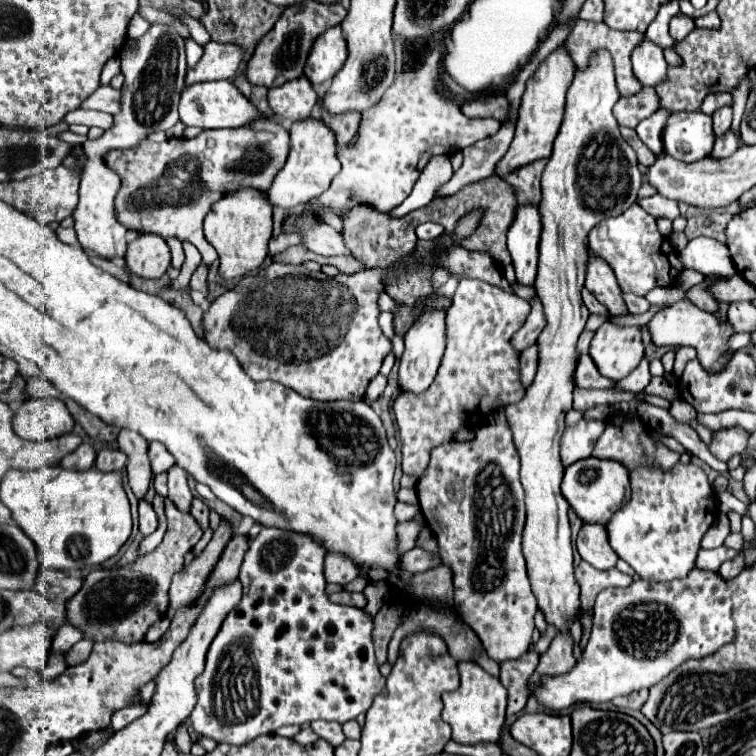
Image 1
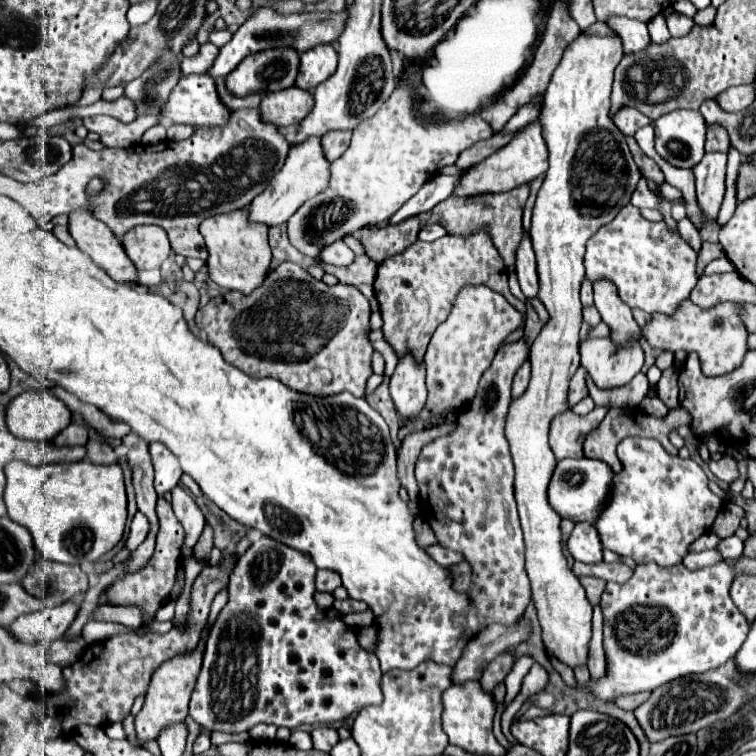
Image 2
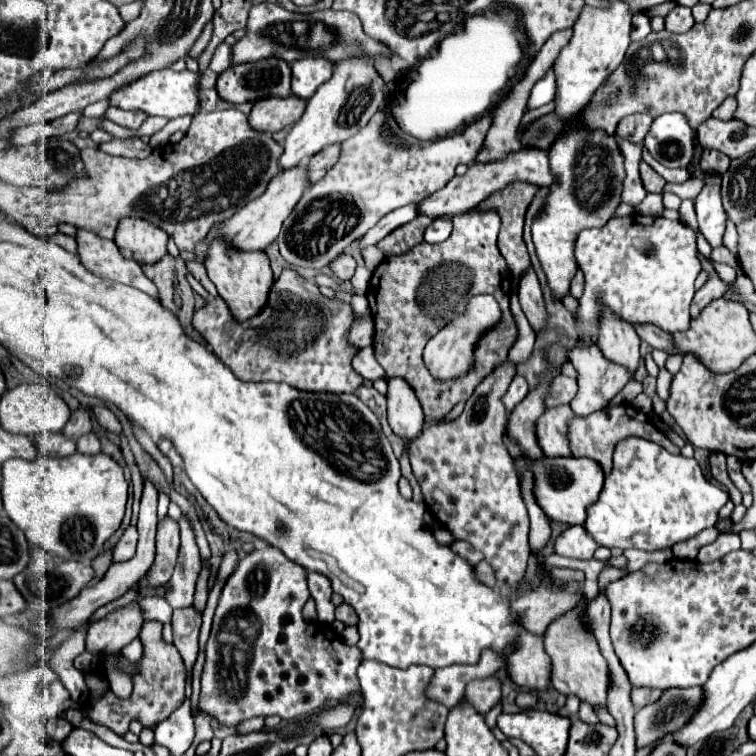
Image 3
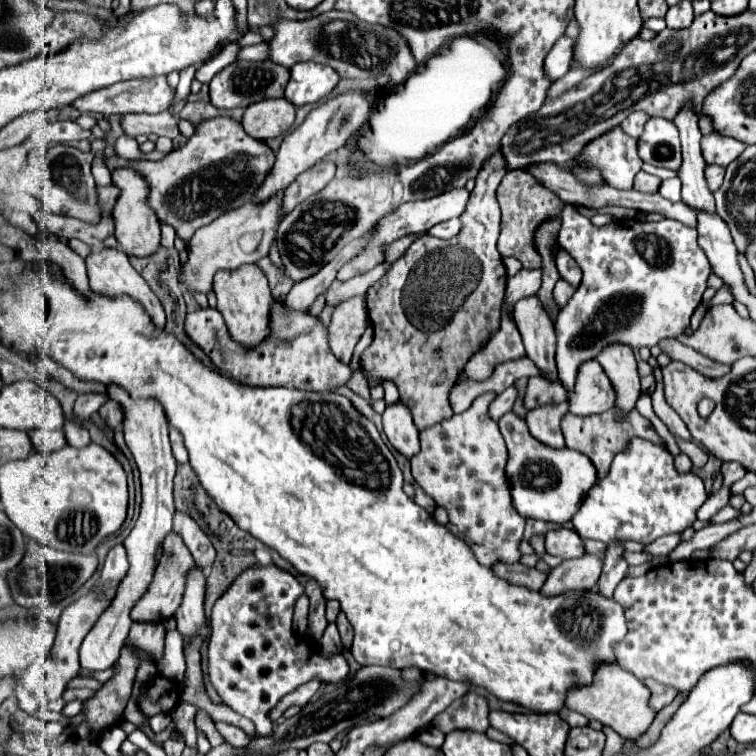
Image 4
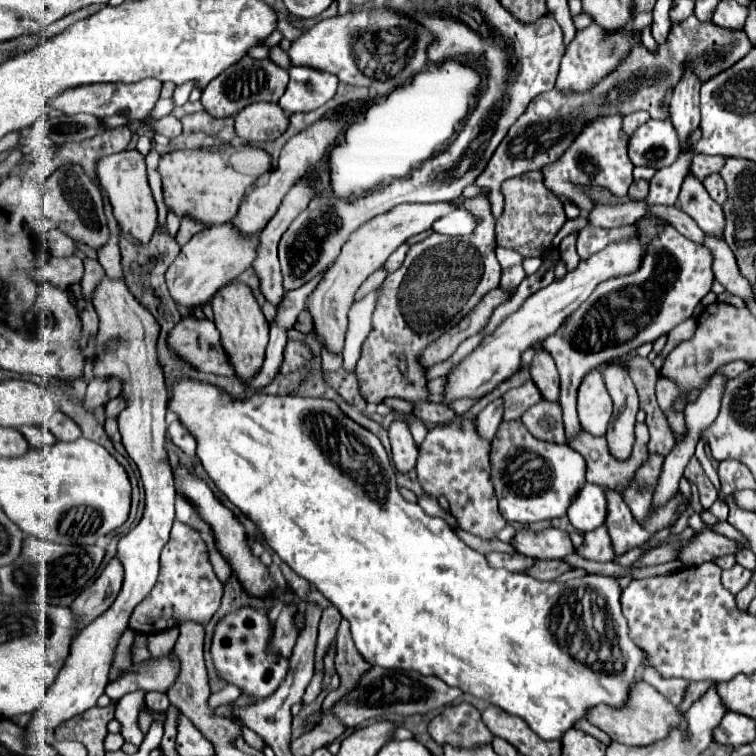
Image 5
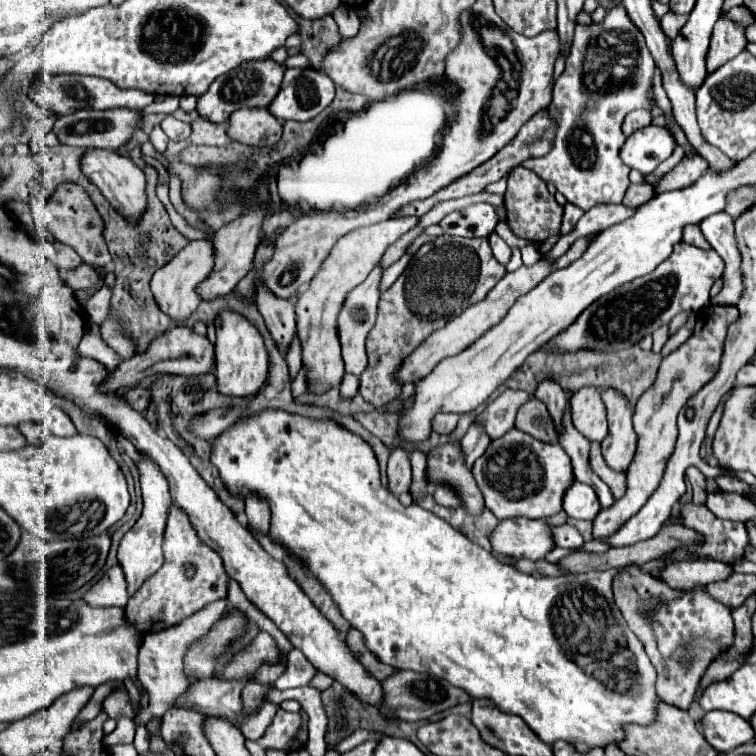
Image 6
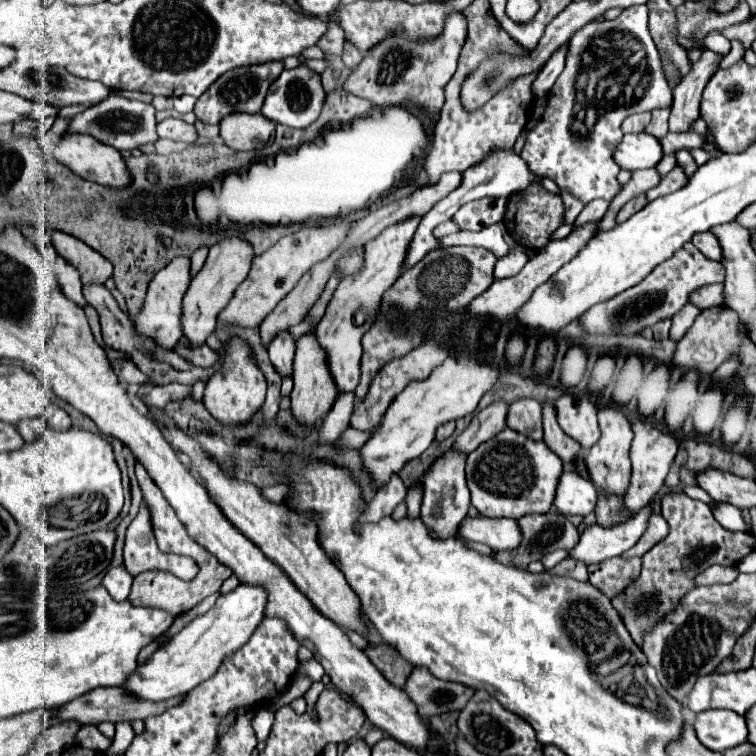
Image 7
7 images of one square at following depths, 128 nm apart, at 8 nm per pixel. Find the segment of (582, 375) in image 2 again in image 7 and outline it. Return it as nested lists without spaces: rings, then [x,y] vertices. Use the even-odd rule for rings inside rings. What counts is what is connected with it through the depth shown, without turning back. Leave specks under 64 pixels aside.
[[[496,400],[490,406],[486,406],[484,410],[480,410],[472,422],[468,424],[468,428],[456,438],[452,448],[458,448],[462,452],[472,452],[478,444],[490,440],[492,436],[496,436],[500,430],[506,428],[506,416],[508,416],[508,404],[504,404],[504,400]]]

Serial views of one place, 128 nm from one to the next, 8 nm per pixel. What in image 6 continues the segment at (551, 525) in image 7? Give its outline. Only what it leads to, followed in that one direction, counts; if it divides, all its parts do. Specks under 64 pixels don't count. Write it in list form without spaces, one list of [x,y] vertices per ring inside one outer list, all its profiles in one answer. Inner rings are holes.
[[[562,524],[562,526],[552,526],[554,538],[556,538],[556,546],[564,546],[564,548],[578,548],[582,546],[582,536],[576,528]]]

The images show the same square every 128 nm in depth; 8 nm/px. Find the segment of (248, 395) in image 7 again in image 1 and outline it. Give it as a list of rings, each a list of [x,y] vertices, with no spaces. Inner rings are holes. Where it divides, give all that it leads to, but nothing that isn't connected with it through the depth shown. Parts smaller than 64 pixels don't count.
[[[254,188],[226,192],[206,216],[204,236],[220,256],[220,274],[224,278],[242,278],[256,272],[268,254],[268,240],[272,236],[272,206],[264,200],[264,192]]]

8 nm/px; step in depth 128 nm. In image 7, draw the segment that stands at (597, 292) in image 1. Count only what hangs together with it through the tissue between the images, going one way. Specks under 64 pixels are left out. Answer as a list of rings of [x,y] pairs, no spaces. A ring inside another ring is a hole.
[[[606,406],[598,412],[598,422],[600,422],[602,436],[586,454],[586,468],[588,468],[590,480],[594,482],[596,488],[600,488],[604,492],[614,492],[618,496],[624,496],[628,482],[630,482],[630,472],[632,472],[630,458],[628,458],[630,442],[632,442],[630,420],[618,406]]]

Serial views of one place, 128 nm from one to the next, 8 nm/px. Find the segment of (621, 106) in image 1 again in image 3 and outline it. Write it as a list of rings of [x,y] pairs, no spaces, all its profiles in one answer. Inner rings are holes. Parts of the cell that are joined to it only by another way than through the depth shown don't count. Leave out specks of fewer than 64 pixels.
[[[630,114],[624,120],[620,120],[616,128],[616,136],[620,140],[642,144],[650,126],[652,126],[652,118],[648,114]]]

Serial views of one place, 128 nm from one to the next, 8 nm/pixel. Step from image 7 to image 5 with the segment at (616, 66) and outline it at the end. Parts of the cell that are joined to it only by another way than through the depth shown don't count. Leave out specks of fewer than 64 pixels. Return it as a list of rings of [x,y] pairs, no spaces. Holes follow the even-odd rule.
[[[590,24],[586,30],[578,32],[576,38],[572,40],[572,44],[566,48],[564,60],[560,64],[560,74],[556,80],[556,88],[566,90],[586,90],[592,84],[596,84],[598,80],[602,80],[606,74],[610,74],[616,64],[640,42],[640,38],[636,34],[632,34],[630,28],[626,28],[624,32],[612,32],[610,36],[606,32],[600,30],[600,26]],[[606,116],[590,122],[558,162],[542,168],[542,174],[548,190],[552,190],[558,196],[570,198],[578,208],[588,210],[588,196],[584,196],[576,186],[598,184],[606,186],[616,196],[624,196],[634,180],[632,170],[634,166],[630,164],[628,158],[628,136],[622,132],[622,118]]]

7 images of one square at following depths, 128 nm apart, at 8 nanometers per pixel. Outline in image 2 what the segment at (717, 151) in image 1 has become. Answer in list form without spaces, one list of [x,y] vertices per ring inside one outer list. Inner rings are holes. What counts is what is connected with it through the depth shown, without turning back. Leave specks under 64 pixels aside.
[[[708,152],[700,164],[696,164],[696,194],[698,204],[708,220],[716,220],[718,208],[724,198],[724,176],[726,176],[726,154]]]

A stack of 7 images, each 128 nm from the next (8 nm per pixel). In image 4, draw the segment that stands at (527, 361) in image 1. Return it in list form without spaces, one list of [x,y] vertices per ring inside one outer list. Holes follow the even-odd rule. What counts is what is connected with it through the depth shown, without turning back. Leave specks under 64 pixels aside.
[[[510,386],[510,388],[506,388],[504,392],[500,392],[500,394],[494,398],[494,402],[490,404],[490,416],[492,416],[494,420],[500,420],[506,412],[512,410],[516,398],[518,398],[516,386]]]

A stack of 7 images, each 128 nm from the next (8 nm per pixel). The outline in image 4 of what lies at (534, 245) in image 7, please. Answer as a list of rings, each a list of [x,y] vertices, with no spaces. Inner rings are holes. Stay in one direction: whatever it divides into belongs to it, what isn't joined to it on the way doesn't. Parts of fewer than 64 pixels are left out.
[[[526,170],[506,172],[506,176],[502,178],[502,182],[498,186],[498,202],[502,208],[502,230],[500,230],[497,241],[498,252],[502,254],[502,258],[520,260],[522,268],[528,268],[528,270],[540,268],[540,256],[532,242],[534,230],[542,220],[546,220],[554,214],[560,214],[564,204],[560,202],[560,198],[554,192],[550,192],[540,182],[536,182]]]

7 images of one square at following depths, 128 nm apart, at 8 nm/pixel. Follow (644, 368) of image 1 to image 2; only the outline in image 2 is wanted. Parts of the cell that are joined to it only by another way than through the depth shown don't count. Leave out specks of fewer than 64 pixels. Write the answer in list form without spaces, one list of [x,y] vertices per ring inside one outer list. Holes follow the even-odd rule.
[[[636,374],[632,382],[628,382],[626,386],[620,388],[612,388],[612,390],[604,390],[604,388],[596,388],[593,381],[589,377],[587,387],[590,390],[590,398],[594,400],[596,406],[638,406],[640,400],[646,396],[648,392],[648,378],[646,374]]]

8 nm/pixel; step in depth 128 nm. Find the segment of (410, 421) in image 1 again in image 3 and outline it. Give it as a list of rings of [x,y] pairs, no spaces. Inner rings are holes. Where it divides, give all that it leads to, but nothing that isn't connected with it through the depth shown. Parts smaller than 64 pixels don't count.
[[[478,294],[468,300],[466,310],[462,316],[456,316],[456,320],[450,320],[424,348],[424,364],[430,370],[430,374],[436,380],[456,380],[460,376],[466,376],[474,368],[474,352],[480,338],[484,338],[484,332],[490,332],[496,324],[502,320],[502,310],[494,296],[490,294]]]

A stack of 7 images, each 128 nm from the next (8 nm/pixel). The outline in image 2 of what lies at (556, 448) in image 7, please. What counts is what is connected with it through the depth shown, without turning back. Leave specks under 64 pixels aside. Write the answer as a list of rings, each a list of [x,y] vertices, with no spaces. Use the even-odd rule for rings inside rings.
[[[524,230],[522,240],[516,250],[516,274],[520,288],[526,298],[532,298],[538,294],[538,274],[536,274],[536,258],[530,234]]]

